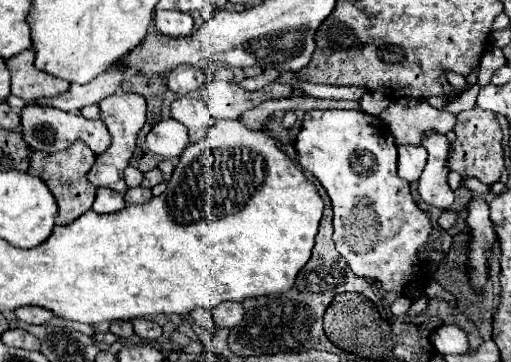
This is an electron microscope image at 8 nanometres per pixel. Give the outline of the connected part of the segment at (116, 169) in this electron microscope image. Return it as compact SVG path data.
M118 92L116 96L108 96L104 98L100 104L102 110L102 122L108 126L110 136L112 136L112 144L108 146L106 152L100 154L96 158L96 164L92 166L92 170L88 172L88 178L94 180L94 186L106 186L120 194L128 190L123 178L123 171L128 166L128 160L136 148L136 136L140 132L140 128L146 122L146 100L140 94L134 92Z

